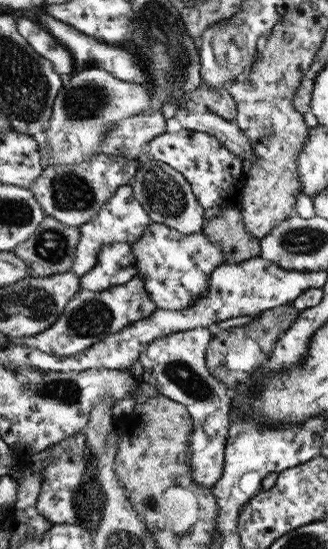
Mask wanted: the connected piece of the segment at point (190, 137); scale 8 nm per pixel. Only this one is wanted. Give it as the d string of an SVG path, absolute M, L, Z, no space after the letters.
M182 129L166 132L149 142L142 160L158 160L186 176L194 189L194 196L206 209L206 217L216 217L226 209L240 210L247 180L247 166L239 155L230 153L228 147L214 136L204 132Z

